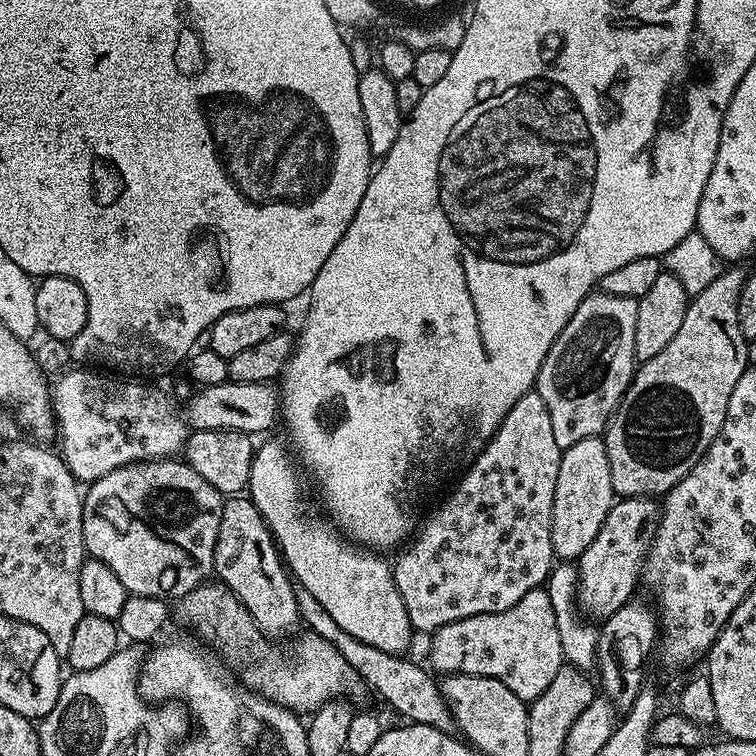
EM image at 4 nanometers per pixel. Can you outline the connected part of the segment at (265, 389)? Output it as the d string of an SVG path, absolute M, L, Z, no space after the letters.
M234 382L200 388L188 400L186 419L195 430L234 430L257 434L264 432L272 423L277 423L282 405L277 389L271 383Z

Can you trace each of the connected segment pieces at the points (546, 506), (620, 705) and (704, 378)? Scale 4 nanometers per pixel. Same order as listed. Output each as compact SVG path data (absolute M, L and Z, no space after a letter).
M534 390L518 398L502 426L498 426L484 449L467 465L468 473L457 482L444 505L425 524L423 521L419 525L410 543L392 564L398 594L406 602L406 614L417 633L431 634L462 618L510 610L514 602L547 581L554 567L550 530L561 451L558 442L554 442L554 426L550 423L546 402Z
M633 598L627 604L623 604L617 612L610 614L607 620L599 625L600 633L598 650L596 651L596 668L600 672L600 680L598 676L598 688L603 695L617 709L627 710L634 702L634 698L638 698L638 690L646 682L644 676L644 663L648 660L648 651L655 649L658 644L658 616L654 611L651 603L643 604L639 598Z
M728 266L720 273L706 290L691 297L686 310L686 318L682 318L682 326L662 354L654 354L654 358L643 361L637 367L632 384L620 400L619 406L612 414L608 427L602 433L606 446L606 458L610 462L610 482L614 486L616 496L663 497L700 461L702 454L718 438L718 430L722 430L722 422L726 422L726 406L730 402L730 394L734 394L734 386L738 386L738 378L742 378L745 368L749 367L748 345L738 330L738 294L744 285L745 269L740 266Z

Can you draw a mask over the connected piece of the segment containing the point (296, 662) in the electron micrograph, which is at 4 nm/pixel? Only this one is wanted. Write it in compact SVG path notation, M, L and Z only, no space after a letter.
M222 583L198 585L179 601L178 607L181 618L197 632L195 635L209 649L219 653L248 688L294 713L311 714L323 704L347 697L347 692L362 688L360 676L350 662L346 662L326 638L318 638L318 634L305 631L304 636L297 635L291 641L292 648L275 648L272 645L275 643L252 621L246 606L242 606L239 598Z

